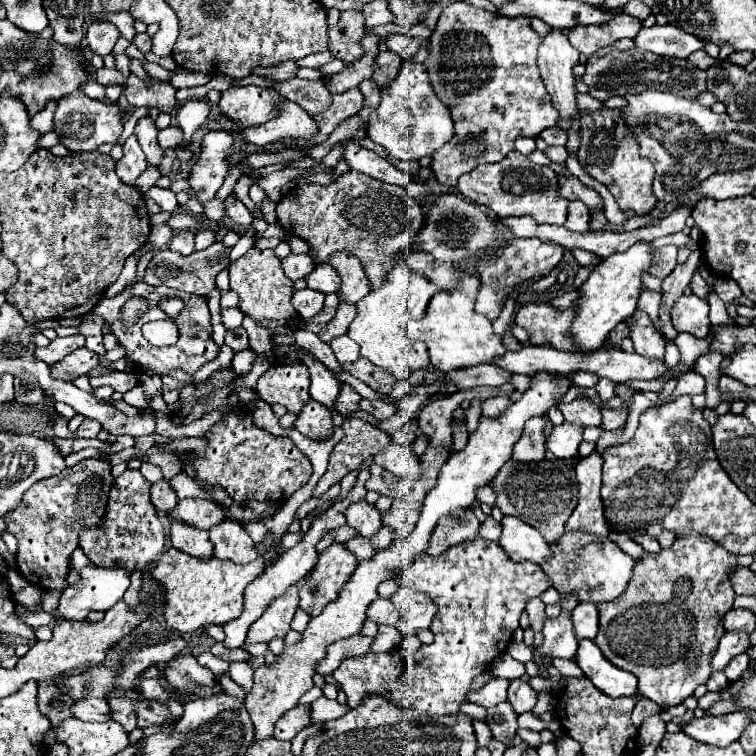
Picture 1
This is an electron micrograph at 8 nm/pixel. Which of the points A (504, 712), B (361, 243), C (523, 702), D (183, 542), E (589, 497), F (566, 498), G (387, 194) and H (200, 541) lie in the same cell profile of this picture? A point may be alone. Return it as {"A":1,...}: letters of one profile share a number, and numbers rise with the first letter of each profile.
{"A":1,"B":2,"C":3,"D":4,"E":5,"F":6,"G":2,"H":4}

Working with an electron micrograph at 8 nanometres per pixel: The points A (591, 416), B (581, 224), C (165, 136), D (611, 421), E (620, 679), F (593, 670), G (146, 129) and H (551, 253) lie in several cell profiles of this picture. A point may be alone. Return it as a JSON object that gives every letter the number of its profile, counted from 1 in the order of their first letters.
{"A":1,"B":2,"C":3,"D":4,"E":5,"F":5,"G":6,"H":7}

